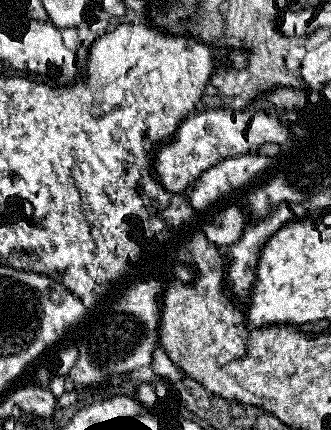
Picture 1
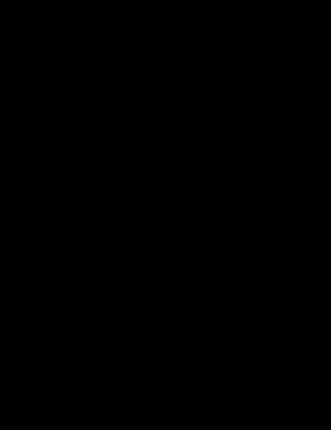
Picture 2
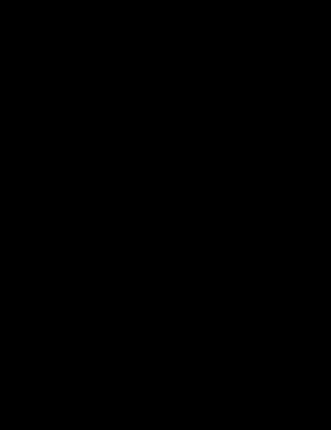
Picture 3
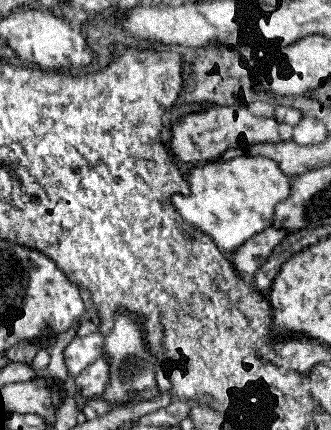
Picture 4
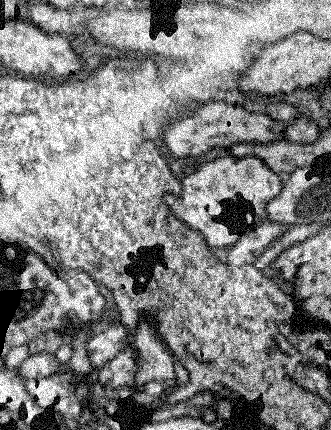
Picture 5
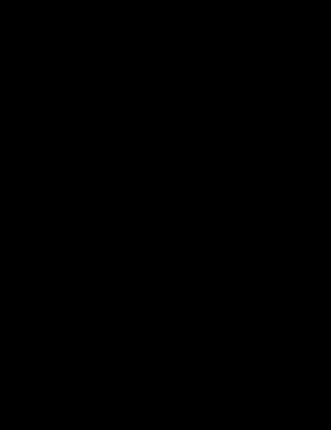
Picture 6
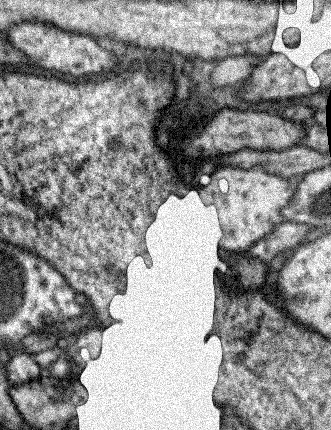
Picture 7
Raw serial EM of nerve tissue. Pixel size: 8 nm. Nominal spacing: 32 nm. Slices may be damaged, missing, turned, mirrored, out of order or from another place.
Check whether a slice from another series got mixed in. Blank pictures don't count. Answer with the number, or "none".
none

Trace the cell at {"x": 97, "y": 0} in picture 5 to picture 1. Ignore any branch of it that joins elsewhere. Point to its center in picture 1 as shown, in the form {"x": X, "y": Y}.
{"x": 109, "y": 6}

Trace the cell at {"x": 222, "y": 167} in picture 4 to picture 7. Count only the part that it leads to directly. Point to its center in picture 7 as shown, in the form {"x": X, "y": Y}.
{"x": 240, "y": 207}

